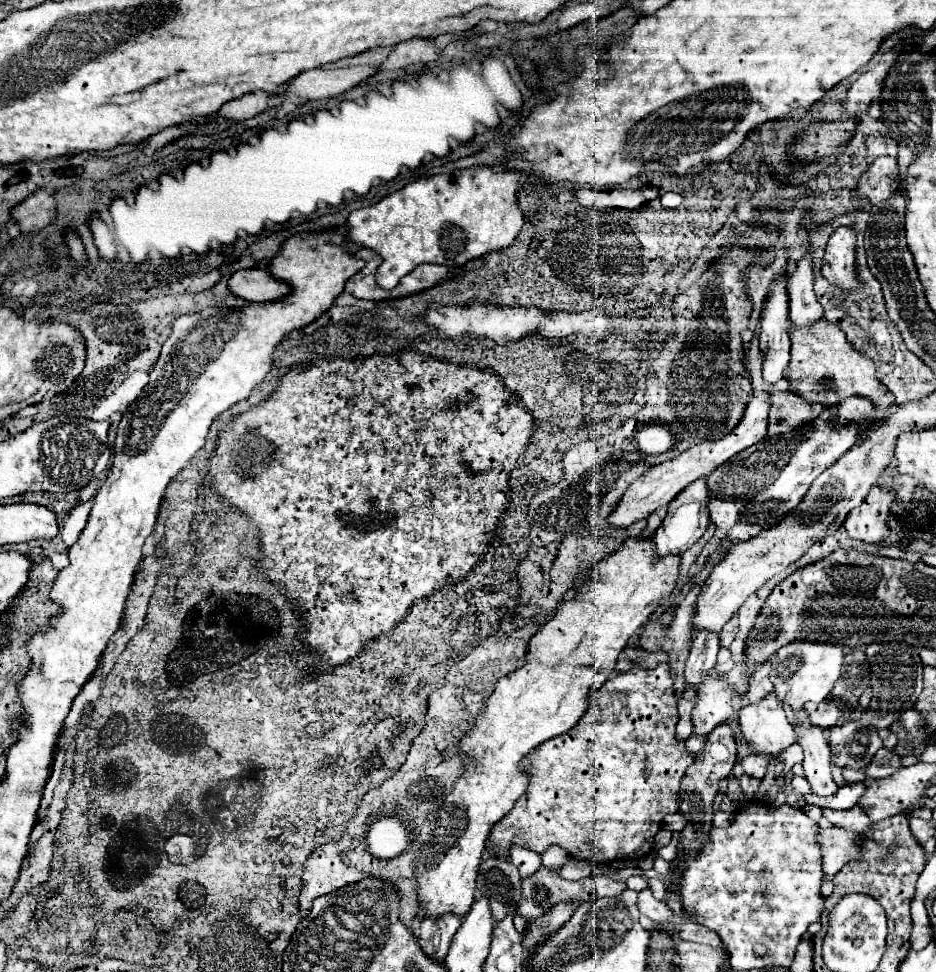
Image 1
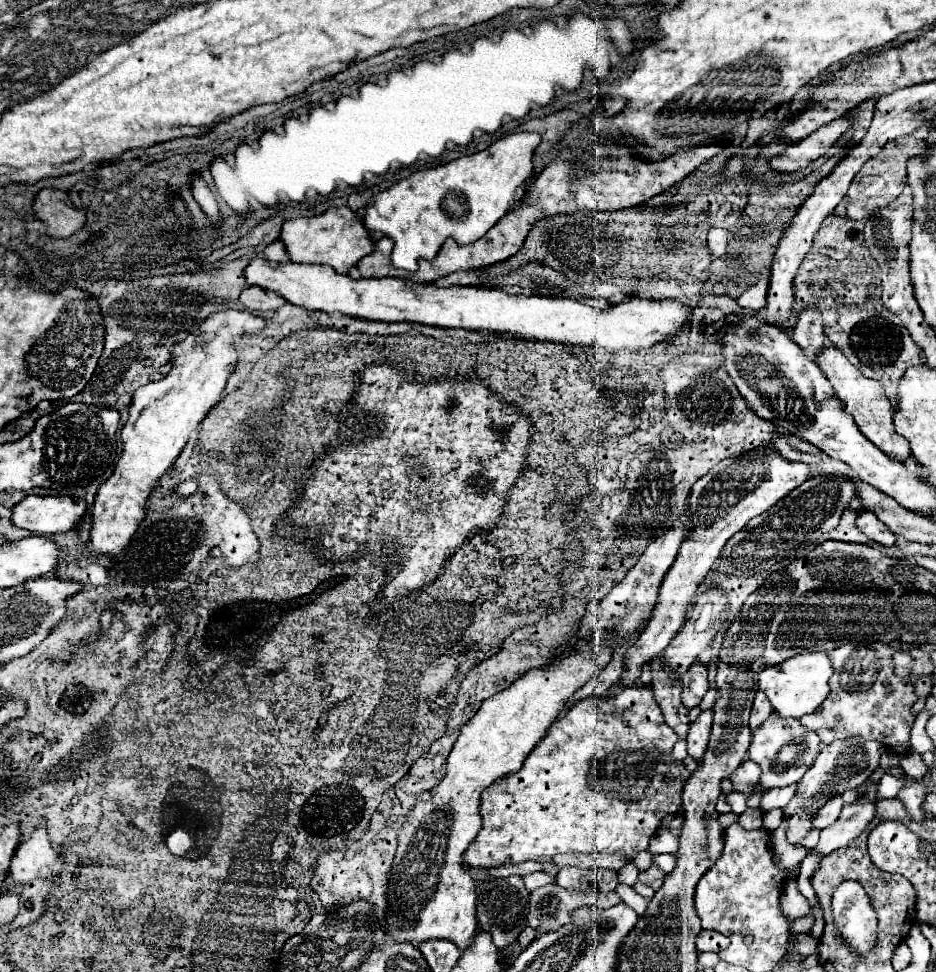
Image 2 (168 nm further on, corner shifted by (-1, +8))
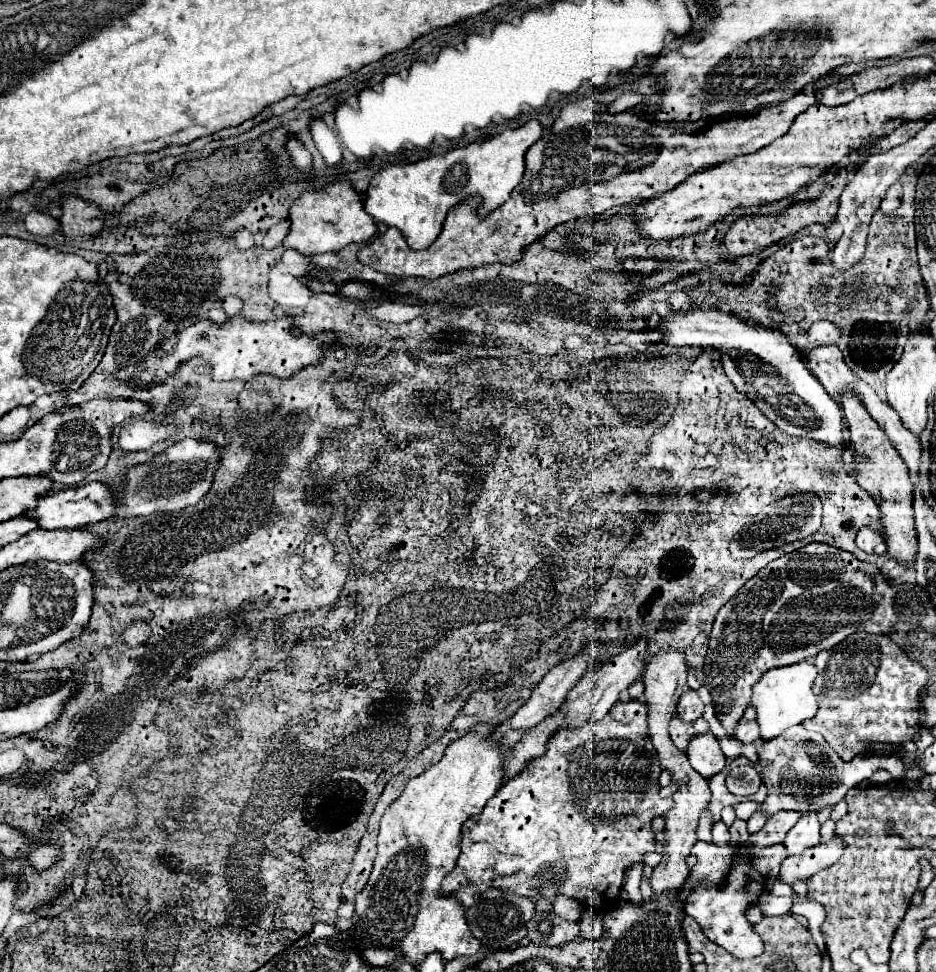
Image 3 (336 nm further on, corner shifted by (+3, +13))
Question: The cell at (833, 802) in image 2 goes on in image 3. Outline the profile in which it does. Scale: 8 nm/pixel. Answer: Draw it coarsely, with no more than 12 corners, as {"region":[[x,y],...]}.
{"region":[[819,813],[803,815],[787,833],[789,855],[821,839]]}

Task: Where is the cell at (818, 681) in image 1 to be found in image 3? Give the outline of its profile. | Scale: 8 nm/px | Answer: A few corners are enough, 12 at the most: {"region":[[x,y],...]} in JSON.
{"region":[[809,661],[769,669],[753,687],[761,739],[817,711]]}

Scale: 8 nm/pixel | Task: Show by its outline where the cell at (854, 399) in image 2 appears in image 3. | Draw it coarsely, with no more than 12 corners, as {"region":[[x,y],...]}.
{"region":[[855,391],[841,393],[857,483],[881,505],[887,553],[911,563],[909,469]]}

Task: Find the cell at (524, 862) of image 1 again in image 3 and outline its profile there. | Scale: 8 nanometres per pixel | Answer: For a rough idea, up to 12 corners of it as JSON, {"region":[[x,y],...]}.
{"region":[[565,895],[555,897],[553,909],[567,921],[579,921],[581,905]]}

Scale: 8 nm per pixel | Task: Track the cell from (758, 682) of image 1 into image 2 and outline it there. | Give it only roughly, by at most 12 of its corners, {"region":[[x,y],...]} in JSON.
{"region":[[757,692],[749,728],[757,730],[773,712],[765,692]]}

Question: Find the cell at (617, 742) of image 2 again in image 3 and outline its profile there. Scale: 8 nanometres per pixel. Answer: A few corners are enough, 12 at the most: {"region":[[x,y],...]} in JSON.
{"region":[[645,703],[559,729],[463,827],[475,883],[607,911],[655,851]]}

